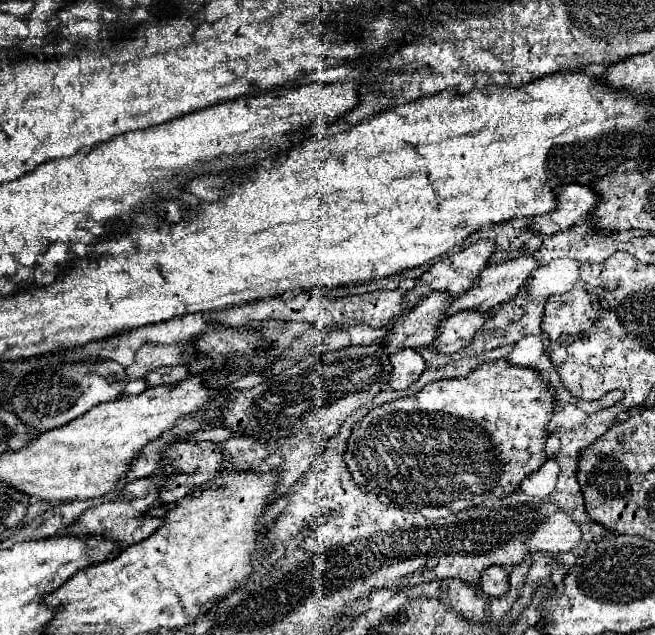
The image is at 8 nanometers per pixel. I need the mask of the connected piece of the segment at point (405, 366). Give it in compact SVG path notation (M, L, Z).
M406 348L404 352L396 352L396 356L390 356L390 364L392 364L392 374L388 386L392 390L406 390L424 372L424 360L412 348L410 350Z

